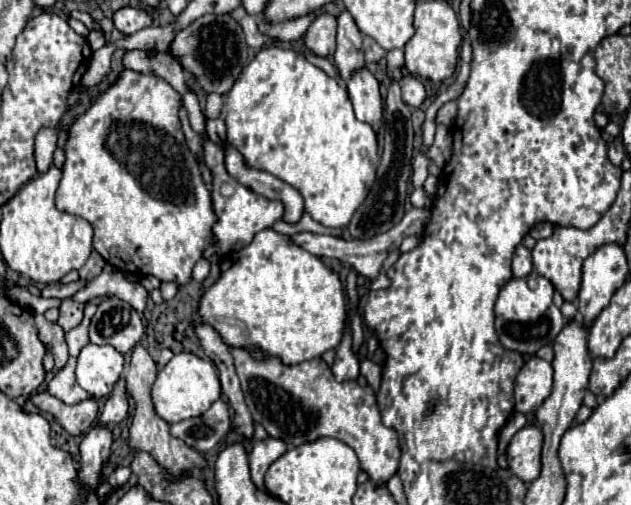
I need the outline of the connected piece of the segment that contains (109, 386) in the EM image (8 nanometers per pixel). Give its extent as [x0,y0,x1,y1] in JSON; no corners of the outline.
[77,345,123,399]

